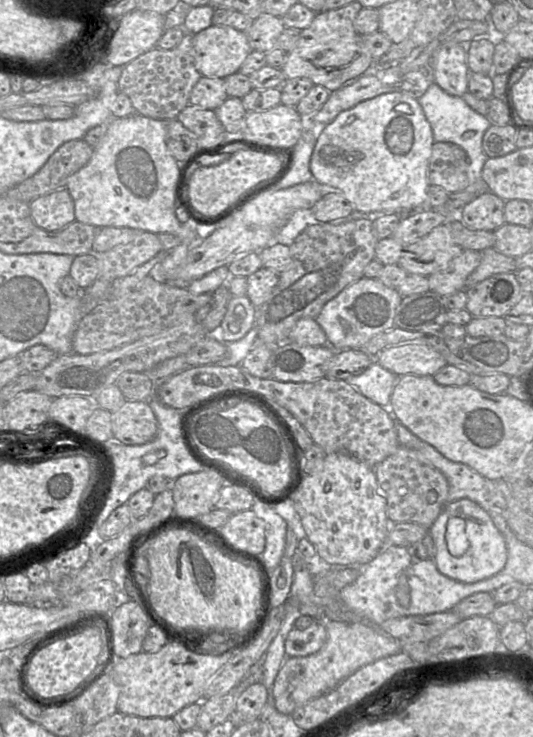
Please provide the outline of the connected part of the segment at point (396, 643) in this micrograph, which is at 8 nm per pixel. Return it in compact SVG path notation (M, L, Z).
M326 621L327 638L323 647L309 656L286 657L273 685L274 705L286 715L310 700L335 688L360 667L400 652L400 641L368 622L347 624Z

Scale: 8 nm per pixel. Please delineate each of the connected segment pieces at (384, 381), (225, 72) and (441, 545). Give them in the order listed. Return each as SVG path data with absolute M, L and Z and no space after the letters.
M372 362L363 373L345 381L363 396L383 407L390 403L396 375Z
M211 25L193 35L194 66L201 76L224 79L236 73L252 51L245 32Z
M469 499L447 503L429 534L436 547L434 563L441 574L452 580L473 584L493 577L506 565L507 548L503 535L490 516Z

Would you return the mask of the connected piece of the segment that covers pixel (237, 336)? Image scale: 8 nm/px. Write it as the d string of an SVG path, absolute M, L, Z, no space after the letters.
M233 296L220 326L208 332L208 336L219 342L235 342L242 339L255 325L255 306L247 296Z

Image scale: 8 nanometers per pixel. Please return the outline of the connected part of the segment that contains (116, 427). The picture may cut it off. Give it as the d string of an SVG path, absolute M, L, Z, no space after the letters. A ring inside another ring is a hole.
M126 401L112 413L113 438L125 445L142 445L158 433L158 422L148 402Z

